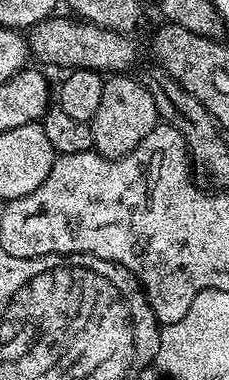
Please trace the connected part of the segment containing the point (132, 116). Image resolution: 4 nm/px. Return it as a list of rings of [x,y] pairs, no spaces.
[[[118,74],[110,77],[102,88],[100,107],[93,120],[89,123],[94,138],[94,149],[103,158],[117,160],[128,155],[159,124],[156,112],[156,104],[153,102],[152,94],[147,90],[142,81],[135,81],[127,74]]]

